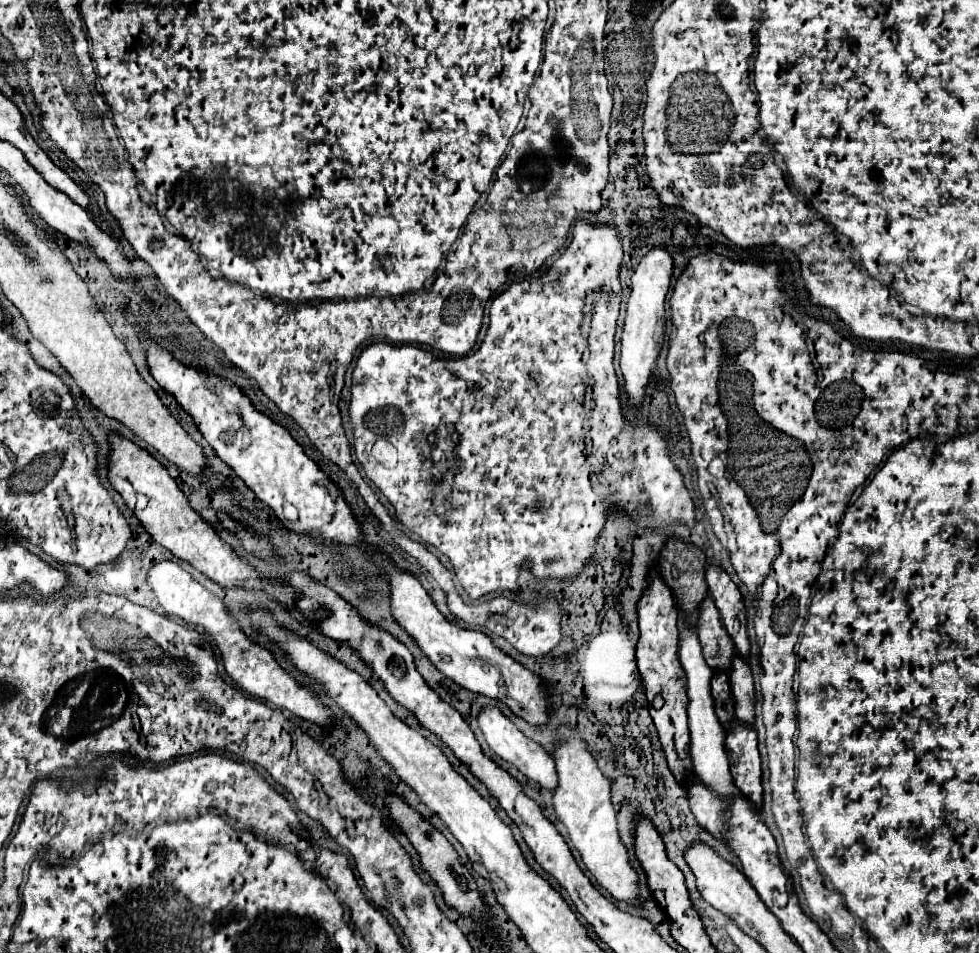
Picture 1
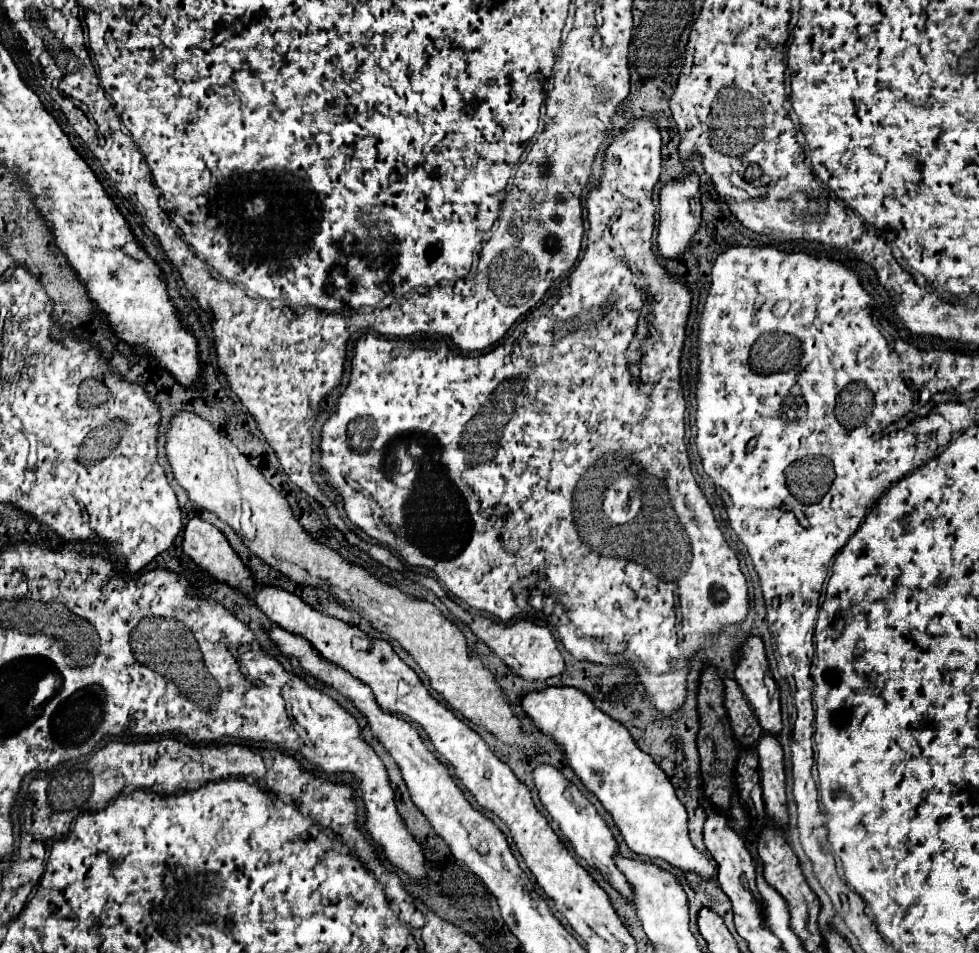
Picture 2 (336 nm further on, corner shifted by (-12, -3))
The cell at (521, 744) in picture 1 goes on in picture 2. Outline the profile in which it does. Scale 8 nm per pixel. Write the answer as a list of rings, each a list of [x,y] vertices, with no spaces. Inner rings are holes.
[[[538,764],[534,768],[534,782],[536,782],[536,788],[540,792],[540,800],[542,800],[544,808],[554,818],[554,822],[558,822],[564,836],[572,842],[576,854],[582,856],[590,866],[594,866],[620,894],[624,894],[628,898],[628,902],[632,902],[630,886],[624,880],[622,872],[618,872],[618,868],[612,860],[614,852],[618,850],[616,840],[614,840],[610,828],[606,826],[606,822],[602,820],[602,816],[596,812],[596,808],[582,796],[578,786],[574,786],[570,780],[566,780],[562,776],[562,772],[550,764]]]

